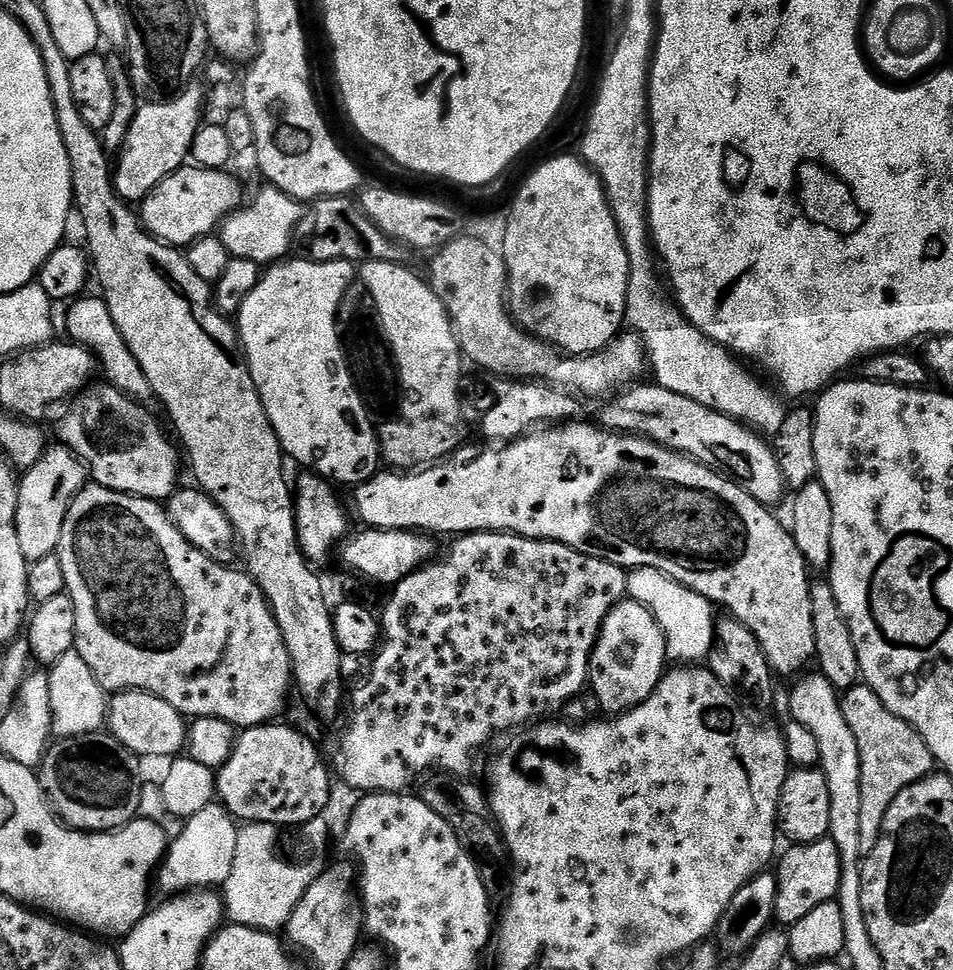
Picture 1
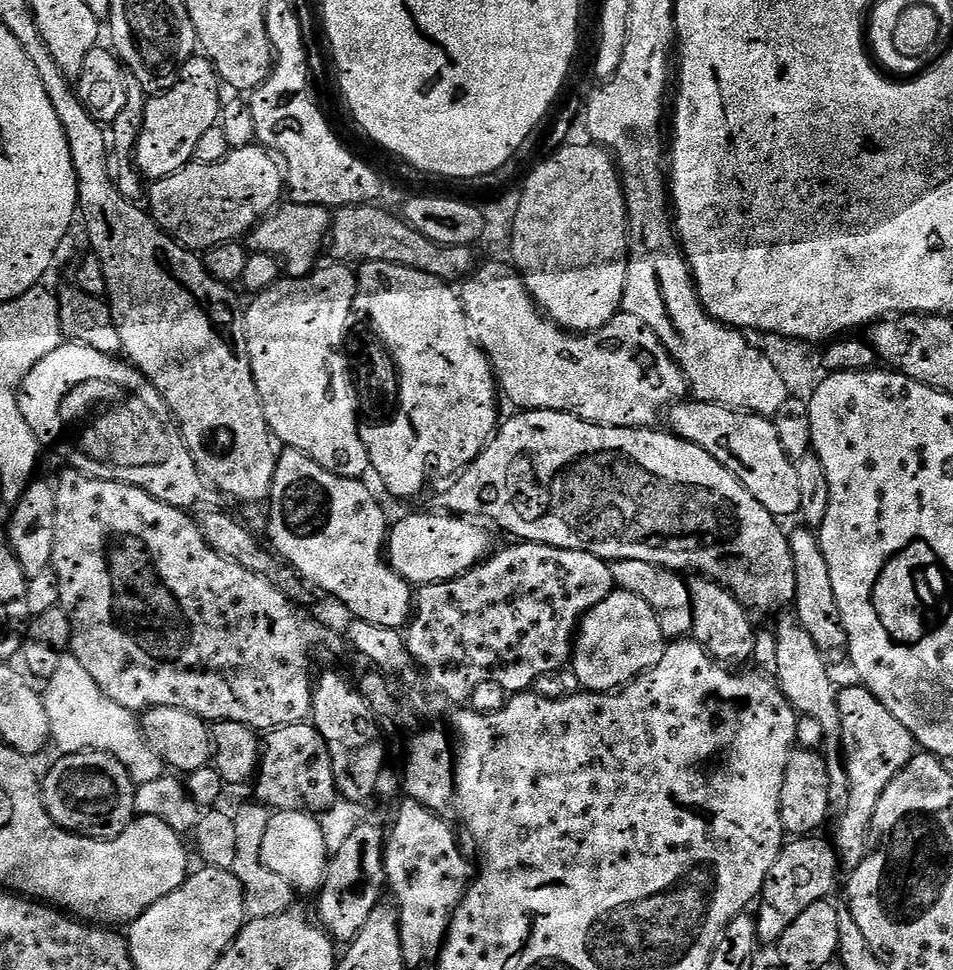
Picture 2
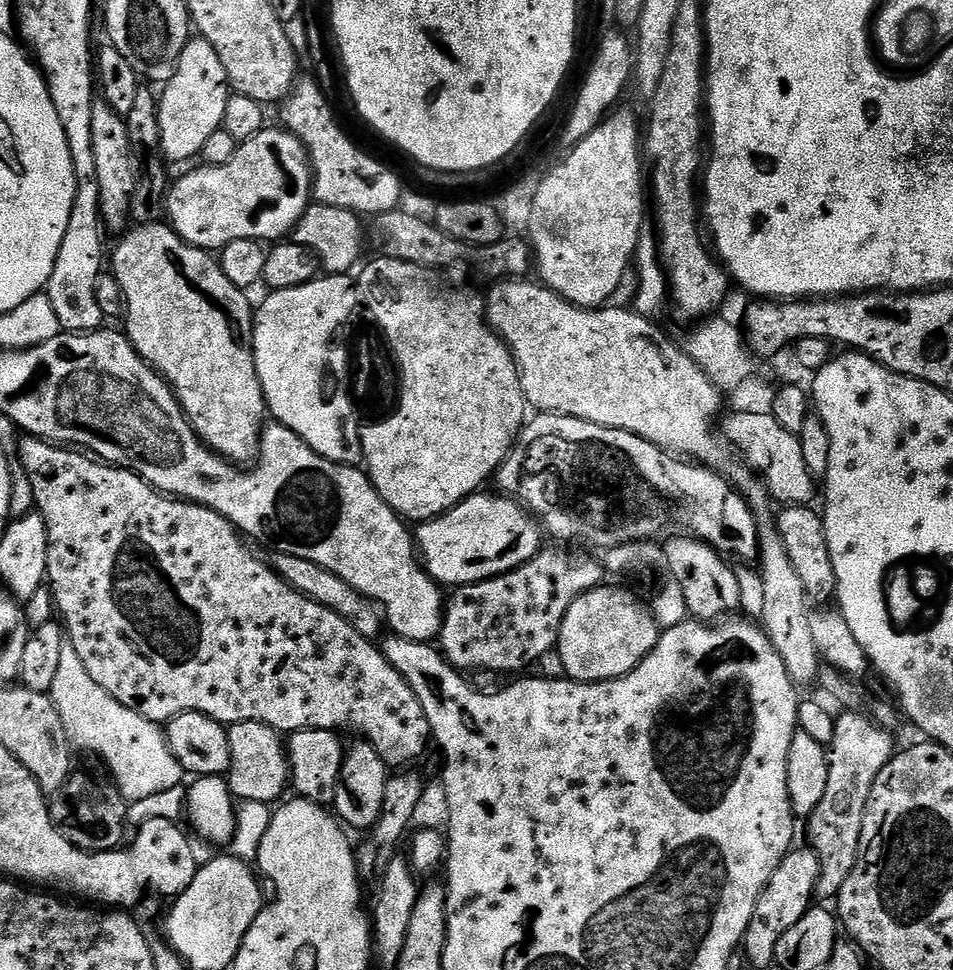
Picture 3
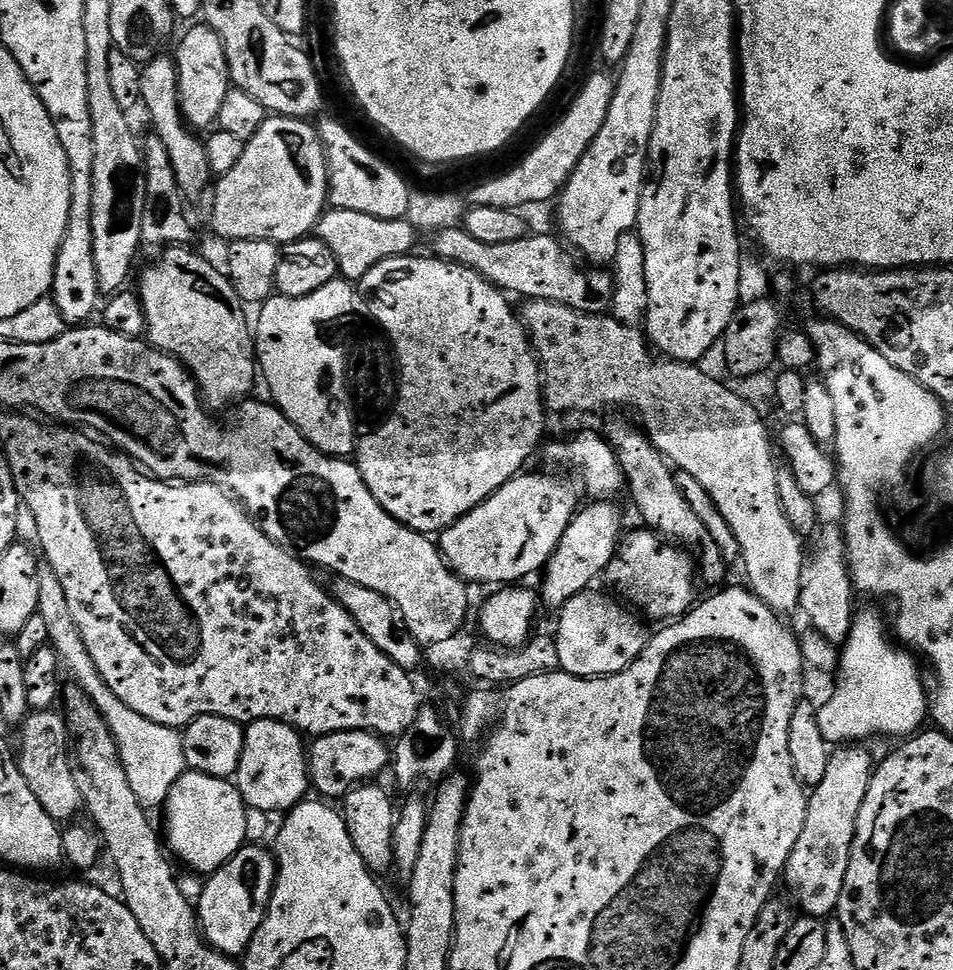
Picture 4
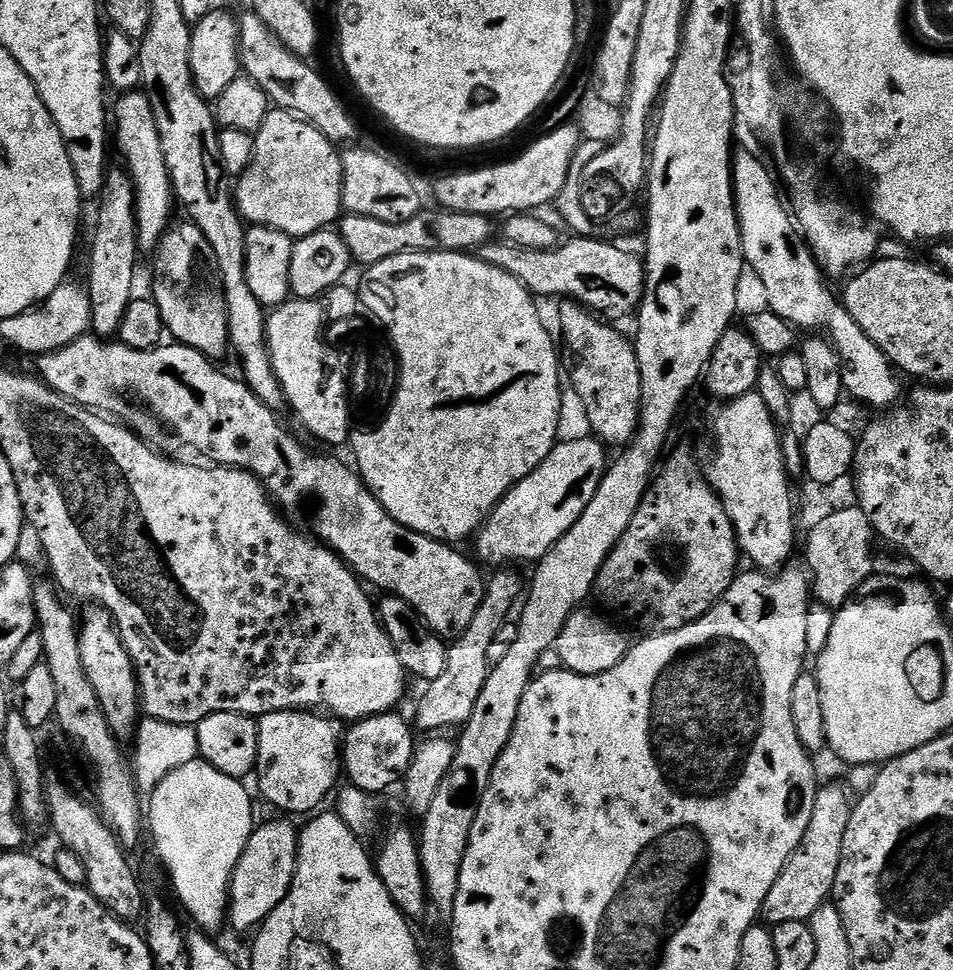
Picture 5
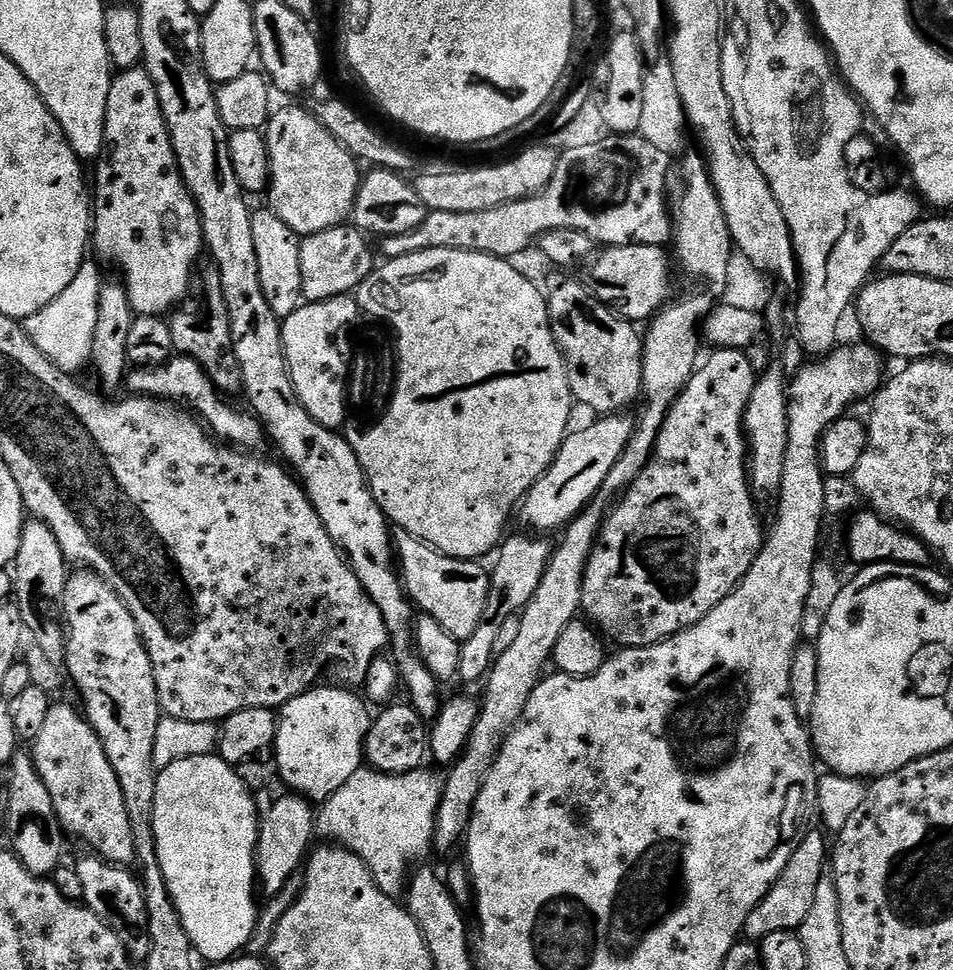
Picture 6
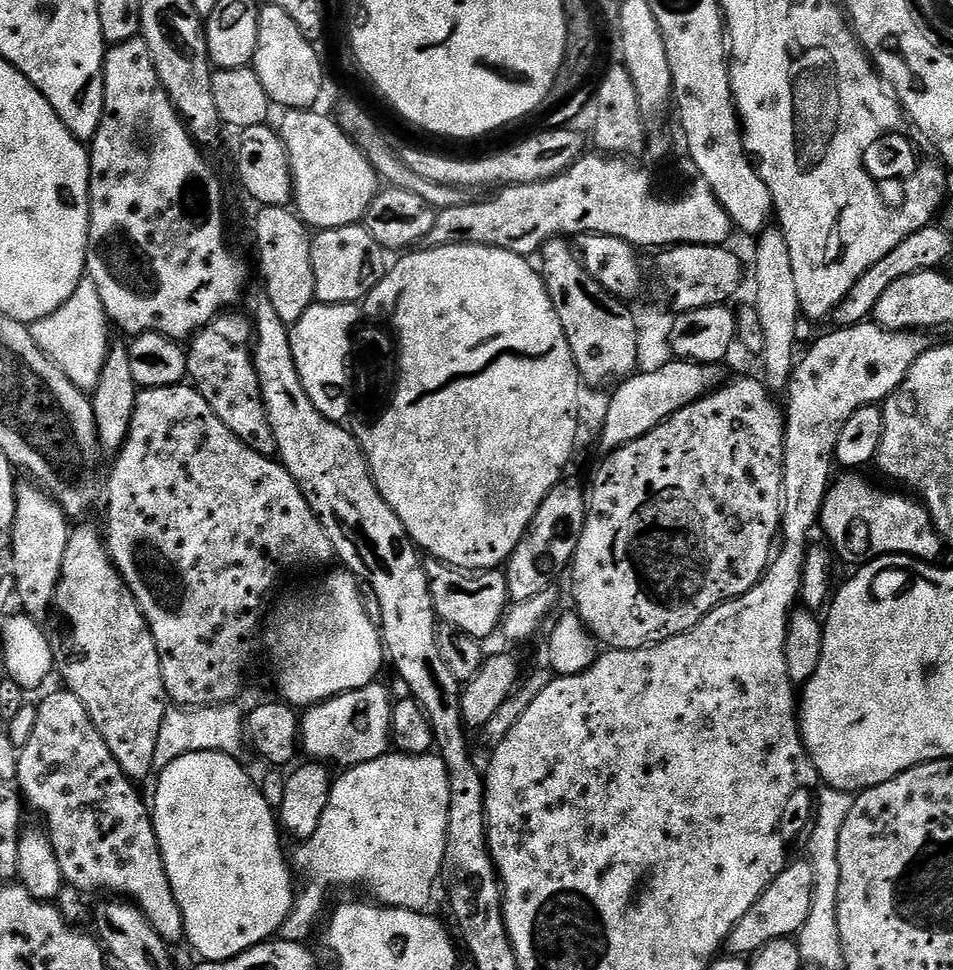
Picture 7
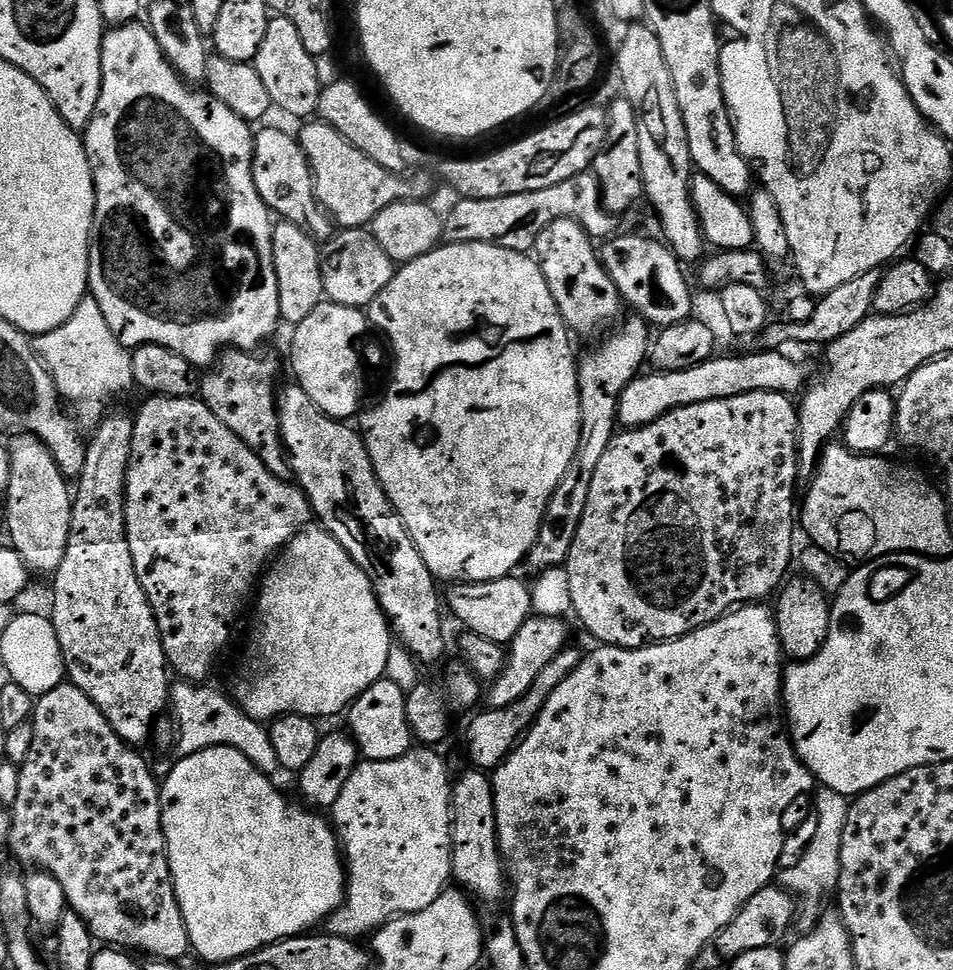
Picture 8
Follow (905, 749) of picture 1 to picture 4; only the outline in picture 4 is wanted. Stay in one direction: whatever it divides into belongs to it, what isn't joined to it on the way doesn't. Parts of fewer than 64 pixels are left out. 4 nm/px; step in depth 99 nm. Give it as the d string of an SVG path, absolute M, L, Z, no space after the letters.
M840 746L832 752L822 782L811 789L806 826L802 826L802 834L798 834L782 873L783 883L788 883L796 899L795 907L800 907L803 915L828 918L835 913L838 898L842 898L842 882L846 882L846 866L850 866L858 810L862 810L873 771L872 754L867 747Z

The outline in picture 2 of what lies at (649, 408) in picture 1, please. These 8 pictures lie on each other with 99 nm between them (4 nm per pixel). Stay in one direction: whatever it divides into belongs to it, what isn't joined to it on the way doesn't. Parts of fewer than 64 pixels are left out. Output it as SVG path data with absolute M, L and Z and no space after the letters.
M693 399L689 402L677 402L667 409L667 427L671 435L681 436L684 440L702 446L710 458L718 458L754 498L770 514L777 518L796 516L802 506L802 493L798 482L796 461L791 460L778 439L778 430L769 417L757 416L755 412L746 412L734 408L725 408L723 404L710 404L707 400Z

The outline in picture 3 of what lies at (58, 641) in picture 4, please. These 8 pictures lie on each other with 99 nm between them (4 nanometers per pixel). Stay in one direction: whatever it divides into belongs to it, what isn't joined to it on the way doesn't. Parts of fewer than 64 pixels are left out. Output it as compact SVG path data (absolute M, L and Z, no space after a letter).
M70 643L62 646L62 659L58 662L58 675L54 677L50 695L73 749L80 751L81 748L101 756L105 766L112 771L111 779L129 805L152 800L178 787L180 779L185 779L185 770L170 750L165 729L110 698L110 694L90 678L86 666L82 666L82 658L78 658L78 650Z

